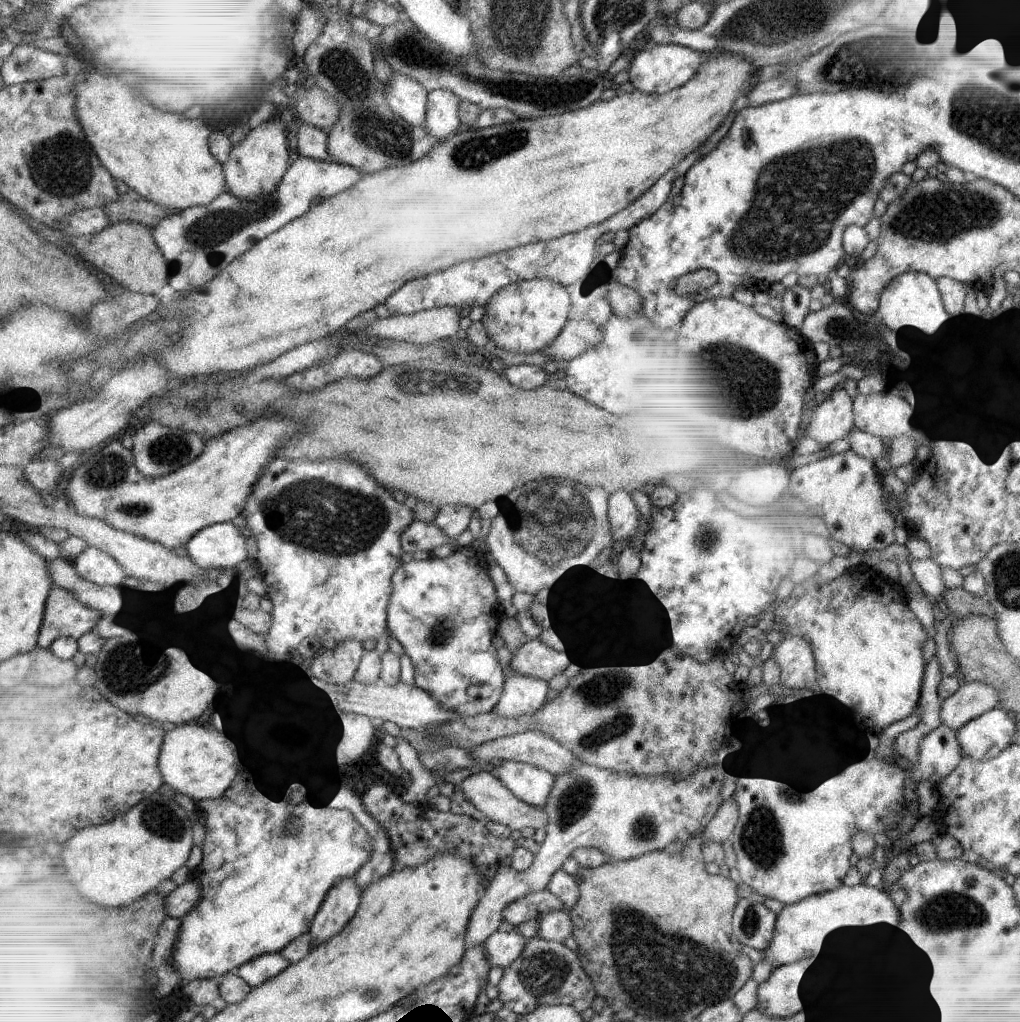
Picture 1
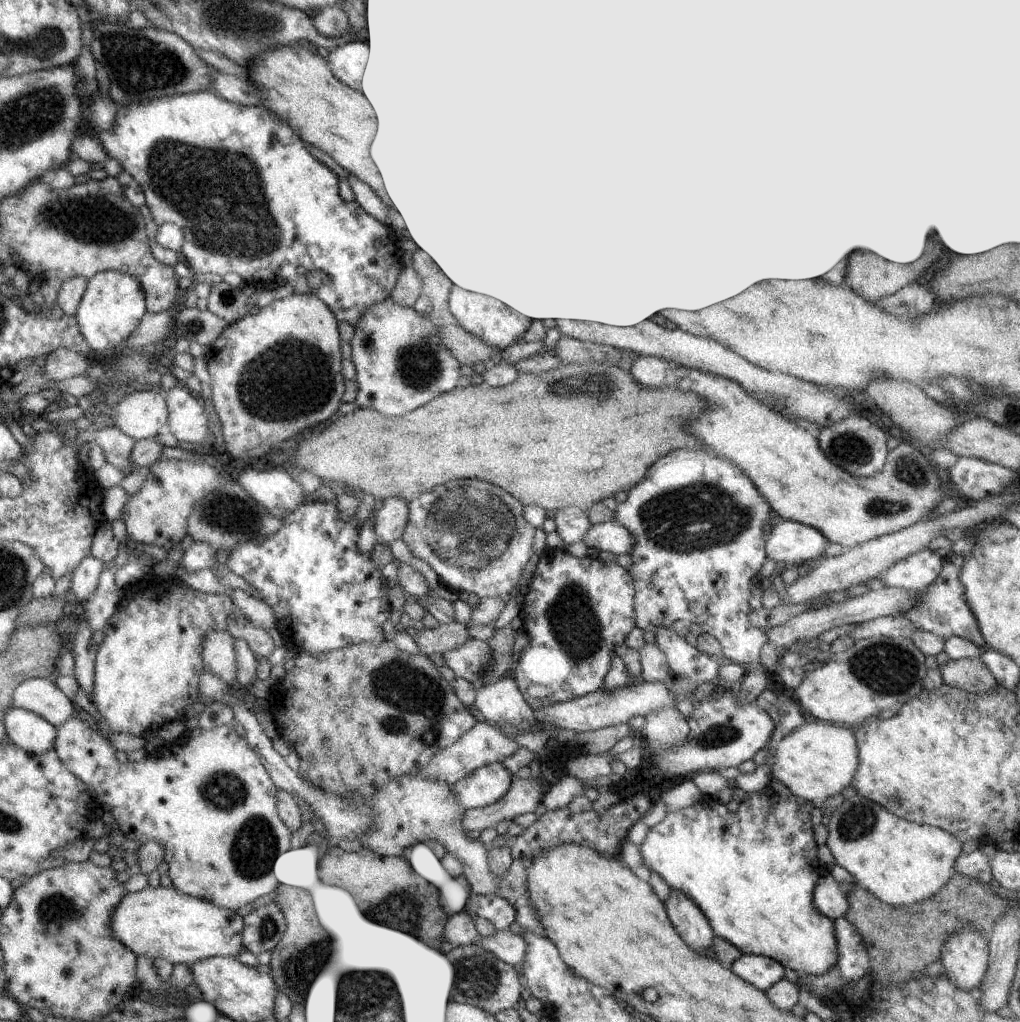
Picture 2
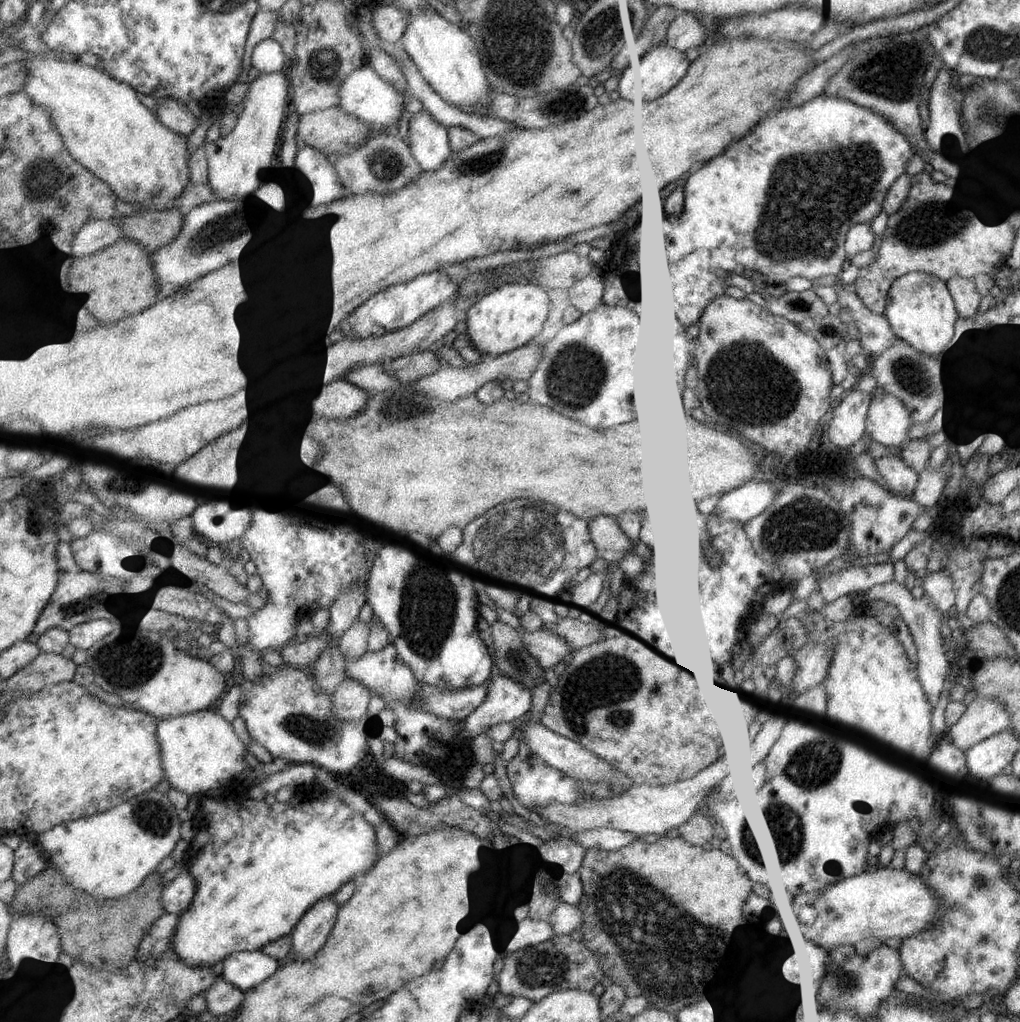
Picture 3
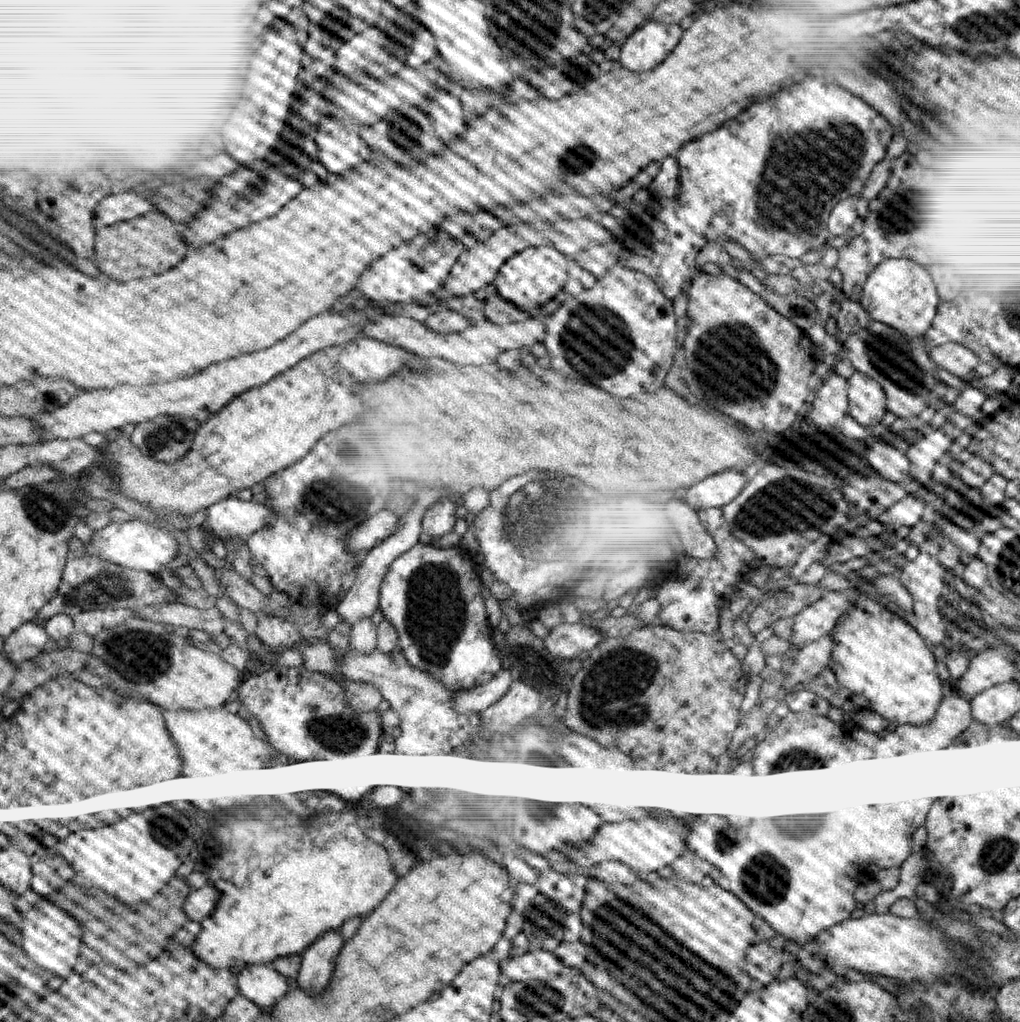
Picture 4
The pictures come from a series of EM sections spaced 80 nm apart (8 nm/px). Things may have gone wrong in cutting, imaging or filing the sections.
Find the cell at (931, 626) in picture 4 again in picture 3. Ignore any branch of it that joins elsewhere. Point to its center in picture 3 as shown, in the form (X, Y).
(923, 620)

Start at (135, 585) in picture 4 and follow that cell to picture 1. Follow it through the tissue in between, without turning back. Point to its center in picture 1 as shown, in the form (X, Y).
(67, 617)

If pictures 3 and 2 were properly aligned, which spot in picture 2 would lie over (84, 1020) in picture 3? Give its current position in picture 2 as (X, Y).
(916, 1021)

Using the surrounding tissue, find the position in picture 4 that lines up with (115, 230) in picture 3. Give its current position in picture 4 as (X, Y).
(132, 203)

